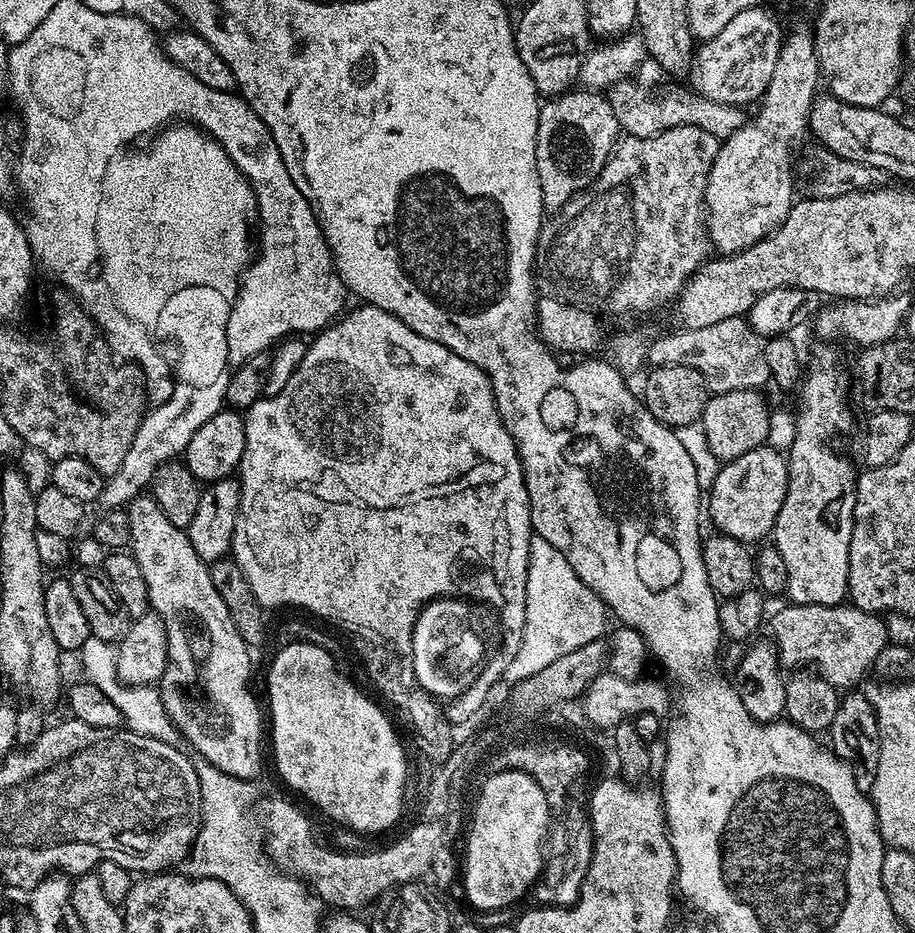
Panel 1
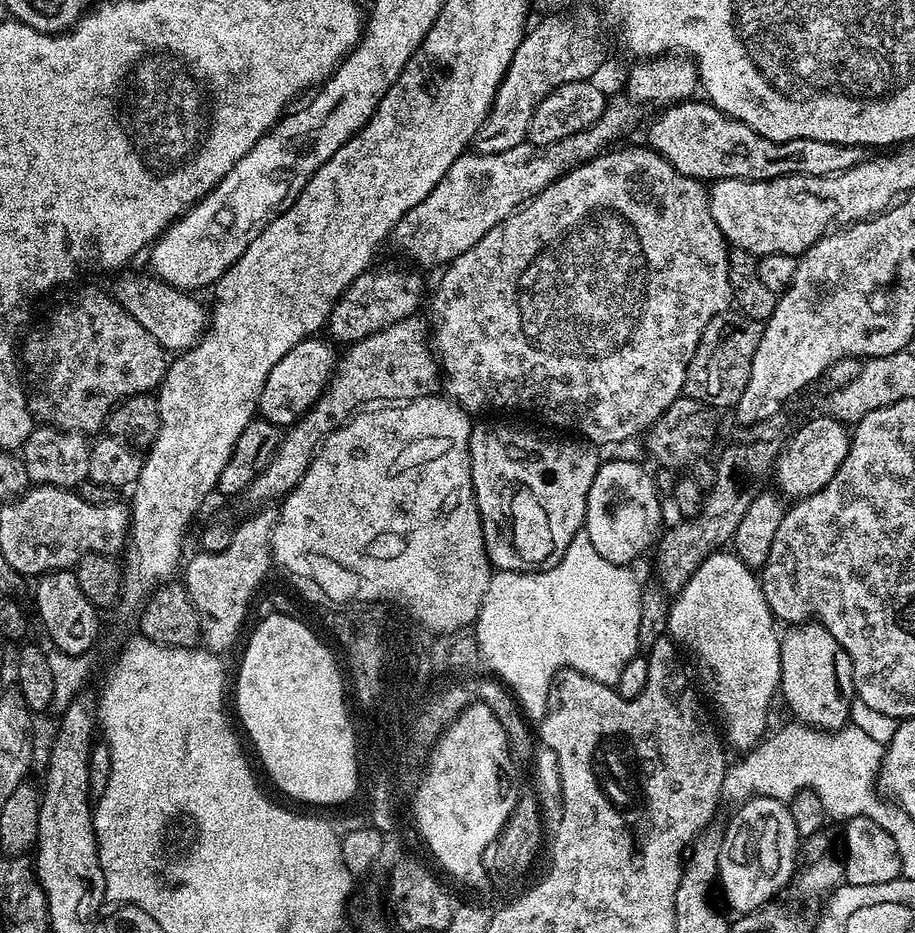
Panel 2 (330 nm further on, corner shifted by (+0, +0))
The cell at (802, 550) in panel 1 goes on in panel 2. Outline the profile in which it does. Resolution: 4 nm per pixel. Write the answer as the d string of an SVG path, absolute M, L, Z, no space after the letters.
M805 622L789 627L788 633L780 636L780 686L779 695L784 695L784 704L793 712L799 723L825 732L835 732L849 723L849 703L853 699L852 660L838 646L838 642L818 622Z

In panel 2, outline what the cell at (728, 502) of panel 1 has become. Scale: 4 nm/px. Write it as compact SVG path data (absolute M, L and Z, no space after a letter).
M819 415L813 420L806 421L789 438L788 445L779 449L774 465L774 484L776 480L775 487L785 497L803 498L822 490L826 482L830 482L830 478L838 474L838 466L842 466L842 458L846 458L850 439L849 429L832 416Z

